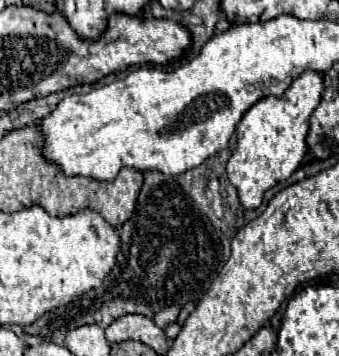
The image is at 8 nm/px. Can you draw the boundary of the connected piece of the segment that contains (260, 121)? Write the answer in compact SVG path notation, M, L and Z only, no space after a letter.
M306 71L286 89L282 99L276 97L260 99L260 103L252 105L244 113L242 121L236 127L238 147L234 149L226 165L228 179L236 187L240 205L244 209L260 207L260 197L276 183L286 181L300 167L300 163L308 153L306 145L308 119L312 111L318 107L320 95L322 95L322 75Z

